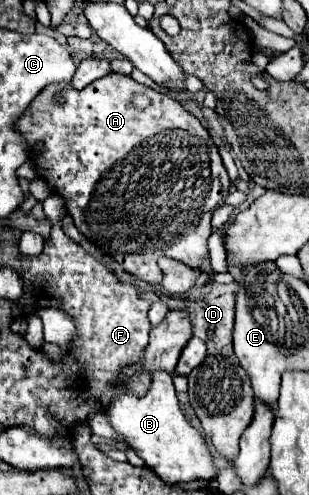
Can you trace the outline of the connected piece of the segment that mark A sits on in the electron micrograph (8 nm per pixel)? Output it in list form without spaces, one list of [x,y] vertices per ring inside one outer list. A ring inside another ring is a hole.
[[[108,73],[108,75],[92,81],[82,91],[72,89],[70,83],[46,85],[44,93],[40,93],[40,97],[36,97],[36,101],[32,101],[32,105],[28,105],[28,109],[24,111],[24,115],[20,117],[20,121],[16,121],[16,129],[20,131],[20,135],[24,137],[24,141],[28,145],[28,153],[30,153],[30,159],[34,163],[34,169],[36,169],[38,177],[48,183],[48,187],[50,187],[50,191],[54,195],[58,195],[58,197],[64,199],[64,207],[66,207],[68,215],[74,219],[74,225],[78,227],[78,231],[84,233],[92,243],[96,243],[104,253],[108,253],[110,257],[114,257],[128,273],[132,273],[138,279],[144,279],[144,281],[148,281],[152,285],[158,285],[162,281],[162,271],[158,269],[158,259],[160,257],[172,257],[172,259],[178,259],[178,261],[182,261],[182,263],[186,263],[190,267],[202,267],[204,259],[208,257],[208,237],[212,233],[210,217],[212,217],[212,211],[218,205],[224,203],[230,179],[228,179],[226,167],[224,167],[224,163],[220,159],[220,153],[218,153],[216,145],[212,143],[212,137],[208,135],[208,131],[202,127],[202,123],[192,113],[188,113],[170,95],[158,93],[158,91],[146,87],[146,85],[136,83],[132,77],[120,75],[120,73]],[[136,93],[146,95],[152,101],[152,105],[148,109],[136,109],[132,105],[132,99],[134,99]],[[56,95],[64,97],[66,103],[58,105],[54,101]]]

